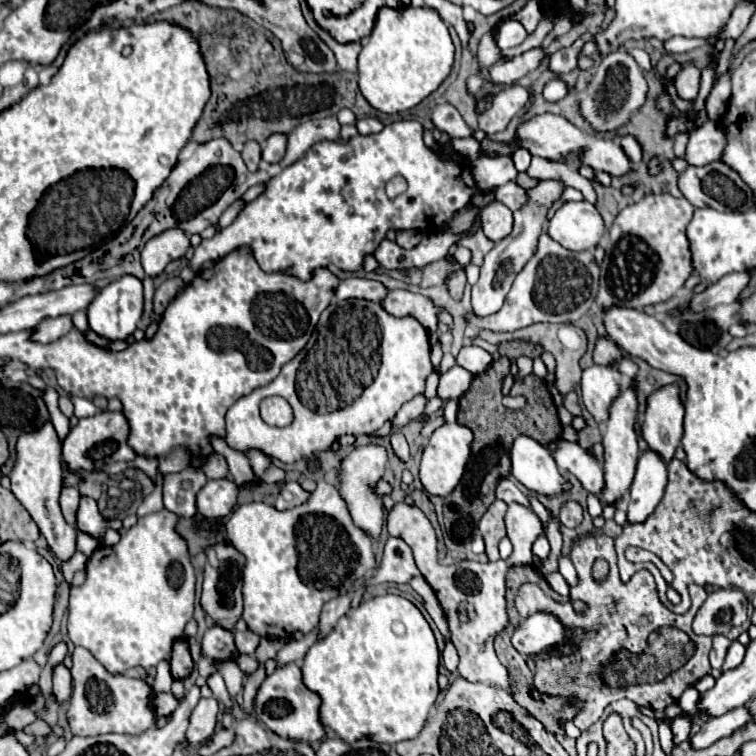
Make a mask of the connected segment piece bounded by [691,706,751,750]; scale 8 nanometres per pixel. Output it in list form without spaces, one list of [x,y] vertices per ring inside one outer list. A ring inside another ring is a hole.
[[[745,706],[735,708],[735,710],[731,710],[731,712],[723,714],[723,716],[711,718],[701,726],[699,733],[691,738],[692,746],[699,750],[709,748],[713,742],[733,734],[737,728],[741,728],[749,720],[751,720],[751,714],[749,714],[749,710]]]

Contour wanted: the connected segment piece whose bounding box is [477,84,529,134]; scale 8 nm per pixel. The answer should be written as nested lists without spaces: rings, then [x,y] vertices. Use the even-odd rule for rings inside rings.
[[[505,86],[503,90],[499,90],[493,98],[493,104],[489,110],[485,110],[483,114],[479,114],[477,122],[479,122],[479,130],[487,132],[487,134],[495,134],[499,130],[503,130],[517,114],[523,112],[523,108],[529,104],[529,92],[519,86]]]

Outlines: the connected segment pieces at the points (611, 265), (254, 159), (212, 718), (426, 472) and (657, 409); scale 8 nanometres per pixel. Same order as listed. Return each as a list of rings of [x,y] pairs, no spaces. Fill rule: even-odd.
[[[649,194],[641,202],[631,204],[619,212],[619,216],[615,218],[609,230],[609,246],[605,248],[605,260],[601,262],[601,282],[597,294],[599,310],[607,310],[611,306],[639,310],[649,304],[669,300],[677,292],[677,288],[685,284],[685,280],[693,272],[689,240],[685,236],[685,228],[691,216],[693,216],[693,206],[687,202],[687,198],[673,198],[669,194],[659,194],[659,196]]]
[[[253,140],[245,142],[245,146],[241,150],[241,158],[243,158],[247,170],[255,172],[257,166],[259,166],[259,162],[261,162],[261,146],[257,142],[253,142]]]
[[[217,698],[199,700],[199,704],[193,708],[191,722],[187,728],[187,740],[191,746],[199,746],[211,738],[211,734],[217,726],[217,714],[219,714]]]
[[[443,424],[439,426],[431,438],[429,438],[429,444],[425,446],[423,450],[423,458],[421,458],[421,472],[419,472],[419,478],[423,482],[423,488],[429,492],[429,494],[435,494],[435,496],[445,496],[449,494],[461,480],[463,472],[465,472],[465,464],[471,456],[471,442],[473,442],[473,434],[467,426],[461,426],[461,424]]]
[[[677,384],[663,386],[647,398],[643,438],[665,462],[673,458],[683,438],[683,402]]]

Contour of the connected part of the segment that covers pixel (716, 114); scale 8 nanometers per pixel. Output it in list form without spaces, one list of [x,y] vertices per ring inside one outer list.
[[[727,72],[713,86],[713,90],[711,90],[711,94],[709,94],[707,102],[705,102],[705,110],[707,110],[707,116],[711,120],[719,120],[725,114],[729,96],[731,96],[731,74]]]

